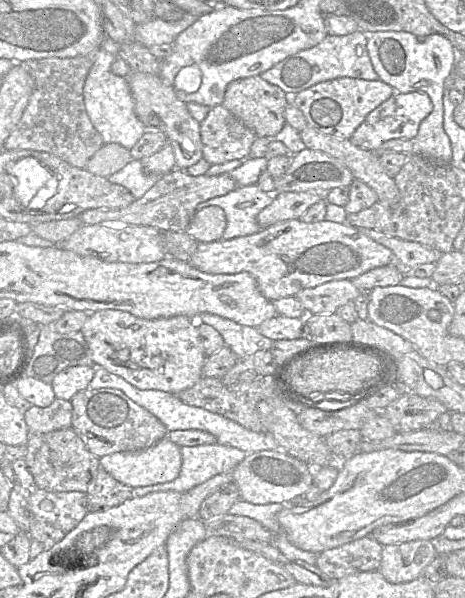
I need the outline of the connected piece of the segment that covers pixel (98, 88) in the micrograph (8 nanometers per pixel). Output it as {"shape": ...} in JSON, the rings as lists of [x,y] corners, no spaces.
{"shape":[[[99,48],[84,83],[84,104],[93,126],[100,133],[104,143],[118,143],[131,150],[147,128],[135,113],[135,103],[127,77],[117,76],[111,71],[111,64],[116,57],[117,55]]]}

